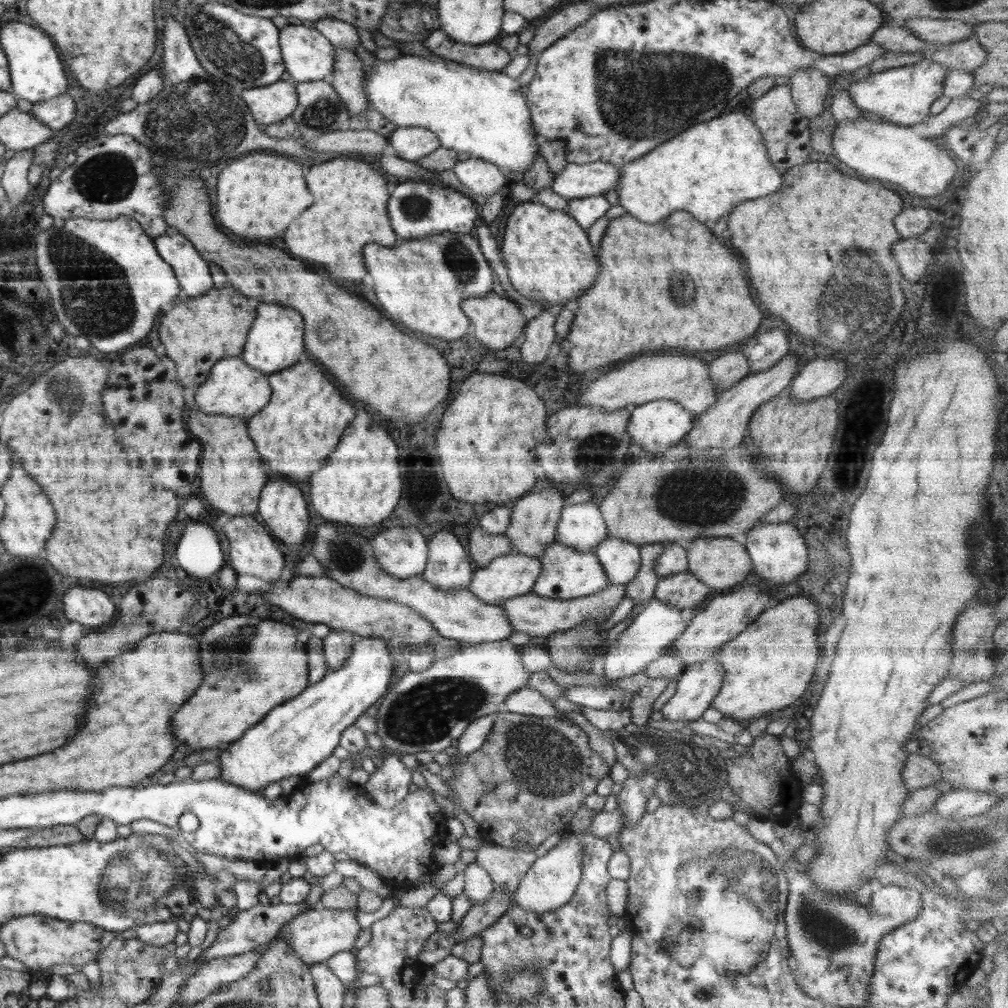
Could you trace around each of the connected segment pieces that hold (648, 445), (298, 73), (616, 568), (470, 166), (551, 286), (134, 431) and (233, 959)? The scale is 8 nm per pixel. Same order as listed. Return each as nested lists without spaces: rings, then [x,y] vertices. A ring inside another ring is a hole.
[[[666,399],[651,400],[633,408],[627,424],[635,448],[645,452],[666,452],[673,444],[682,441],[692,429],[694,418],[677,402]]]
[[[302,24],[280,29],[280,52],[295,83],[327,80],[334,72],[335,46],[318,29]]]
[[[607,537],[594,550],[610,584],[627,585],[641,568],[640,546]]]
[[[468,158],[456,163],[452,170],[455,172],[461,186],[466,186],[474,194],[488,197],[500,192],[511,182],[508,174],[496,164],[486,162],[482,158]]]
[[[534,200],[519,202],[513,207],[505,230],[506,236],[504,236],[500,254],[504,256],[504,264],[508,268],[512,286],[516,286],[516,290],[524,298],[540,302],[540,304],[546,302],[545,305],[548,309],[557,311],[564,308],[566,302],[578,298],[584,290],[588,290],[596,282],[596,274],[598,274],[600,266],[596,262],[588,234],[567,212],[548,208]]]
[[[139,346],[127,349],[126,354],[110,364],[106,380],[107,386],[101,394],[102,400],[106,400],[106,412],[117,426],[122,444],[134,446],[132,450],[142,456],[154,488],[174,490],[190,484],[199,470],[202,447],[184,430],[186,400],[182,393],[184,387],[177,379],[176,363],[166,355],[158,356],[152,348]],[[168,446],[172,446],[172,450]]]
[[[250,951],[242,955],[222,956],[206,961],[196,971],[196,975],[186,979],[175,1005],[196,1004],[223,986],[243,979],[254,969],[260,956],[260,952]]]

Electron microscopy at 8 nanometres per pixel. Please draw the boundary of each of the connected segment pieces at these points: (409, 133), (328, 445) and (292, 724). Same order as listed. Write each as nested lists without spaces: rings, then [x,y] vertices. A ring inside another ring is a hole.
[[[396,127],[387,137],[391,153],[409,161],[416,162],[441,146],[434,132],[424,127]]]
[[[299,361],[290,368],[268,375],[268,378],[271,398],[260,412],[247,420],[249,437],[266,468],[290,480],[306,482],[326,464],[326,458],[338,446],[342,432],[356,418],[356,412],[312,362]]]
[[[376,636],[357,637],[352,652],[342,666],[329,671],[316,684],[306,687],[298,696],[274,707],[258,724],[248,728],[242,739],[230,743],[228,750],[220,754],[221,776],[228,784],[240,786],[251,792],[262,792],[270,783],[288,776],[302,777],[330,757],[338,747],[342,732],[354,724],[373,704],[379,704],[386,694],[394,668],[388,642]]]

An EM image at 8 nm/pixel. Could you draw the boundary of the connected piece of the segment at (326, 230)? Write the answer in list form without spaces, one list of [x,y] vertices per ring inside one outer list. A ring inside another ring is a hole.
[[[350,155],[344,156],[346,160],[334,160],[332,162],[324,162],[318,166],[312,166],[312,170],[306,174],[306,184],[310,194],[314,196],[314,204],[312,208],[308,208],[306,212],[302,212],[300,218],[294,218],[286,230],[286,246],[292,254],[300,256],[300,258],[308,258],[314,262],[322,262],[328,266],[340,266],[340,268],[350,268],[354,266],[354,282],[360,282],[367,274],[364,258],[362,257],[362,248],[364,244],[384,244],[384,246],[394,246],[396,242],[396,233],[392,230],[391,222],[386,214],[386,202],[388,202],[388,192],[386,192],[386,180],[368,164],[368,158],[354,156],[354,160]]]

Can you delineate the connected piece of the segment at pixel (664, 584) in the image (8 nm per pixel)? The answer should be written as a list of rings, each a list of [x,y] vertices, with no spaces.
[[[689,571],[660,578],[655,588],[655,598],[678,608],[695,608],[704,602],[712,589],[700,582]]]

